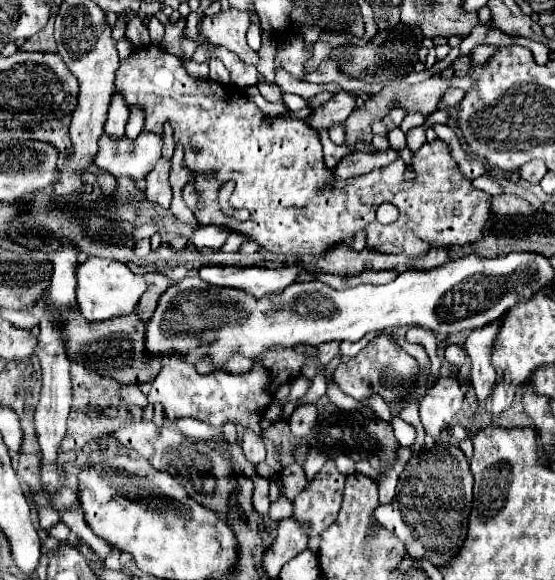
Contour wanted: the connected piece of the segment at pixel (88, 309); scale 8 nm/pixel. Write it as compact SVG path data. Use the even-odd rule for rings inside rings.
M88 257L88 261L78 263L76 279L78 279L78 287L76 287L78 307L88 321L112 319L116 315L130 315L134 311L140 295L148 287L144 277L134 275L124 263L102 259L102 257Z

